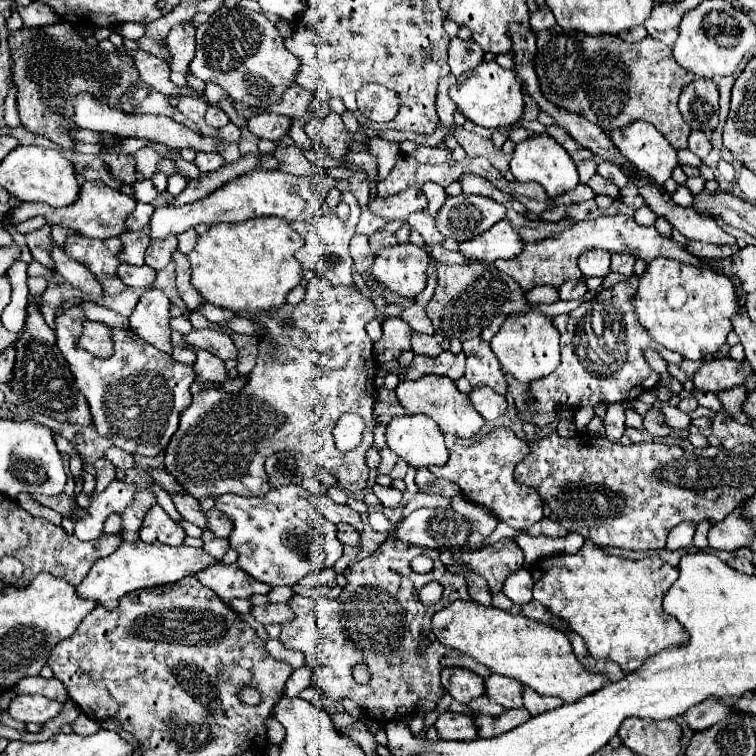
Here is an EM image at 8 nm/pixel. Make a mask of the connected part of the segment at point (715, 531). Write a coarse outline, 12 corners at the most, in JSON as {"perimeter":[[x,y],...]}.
{"perimeter":[[740,509],[714,525],[708,543],[718,551],[750,547],[752,531]]}

